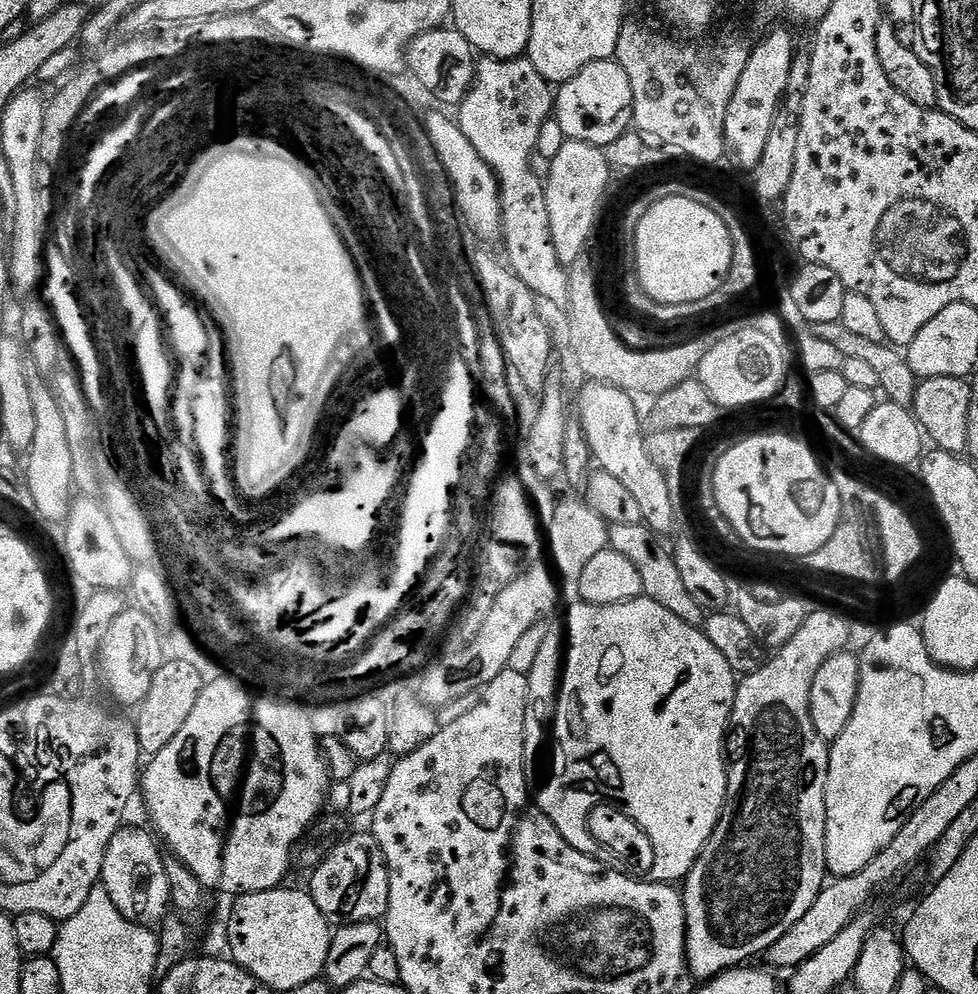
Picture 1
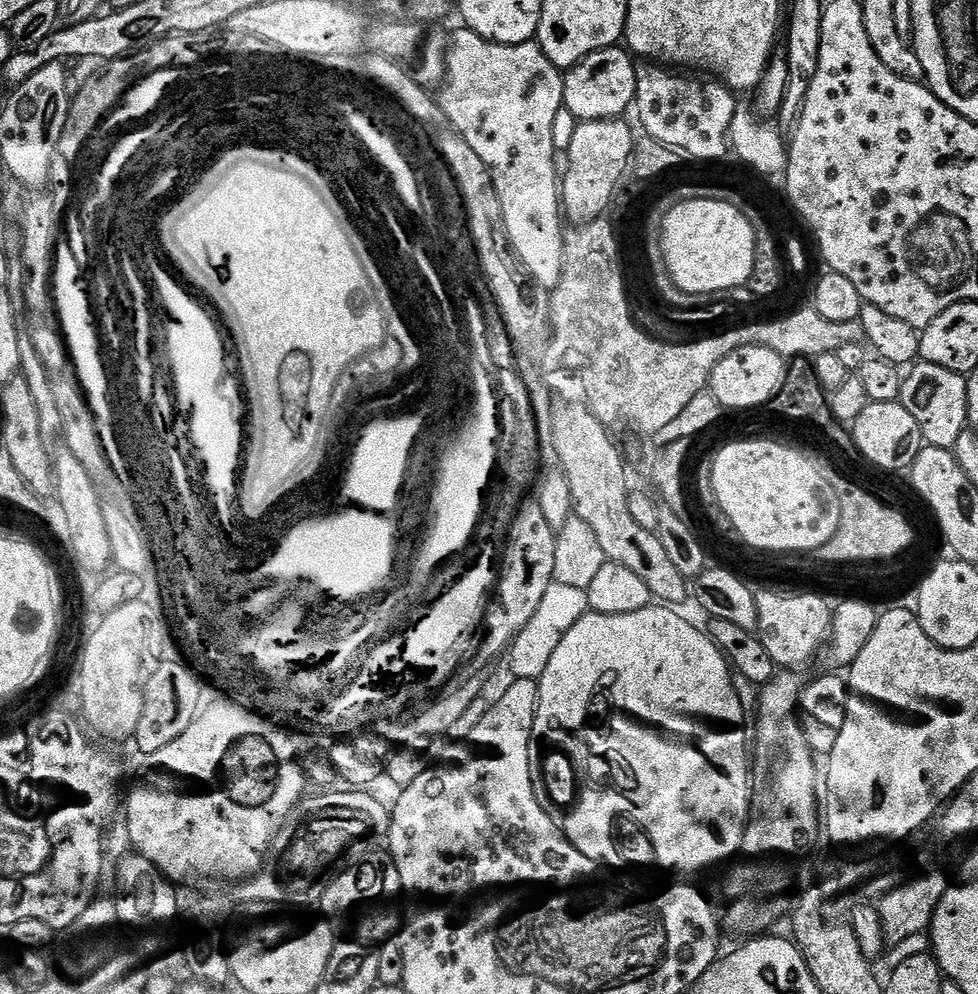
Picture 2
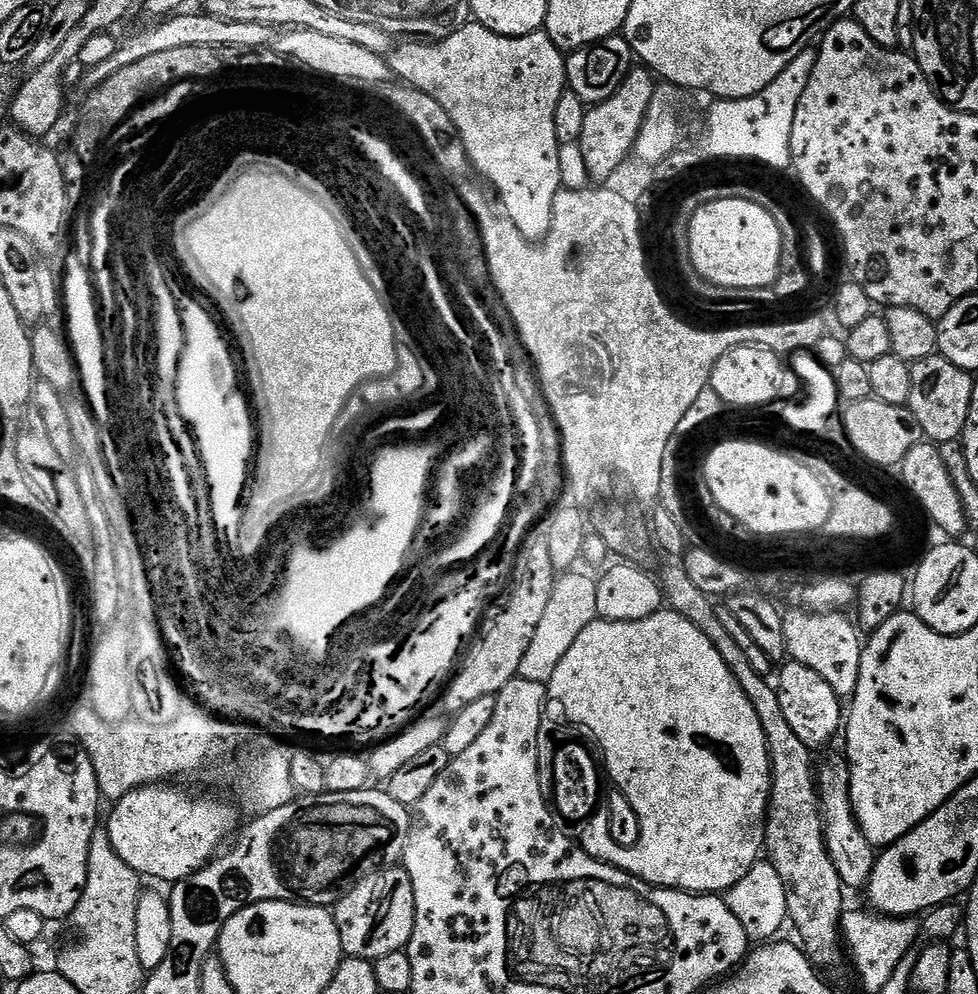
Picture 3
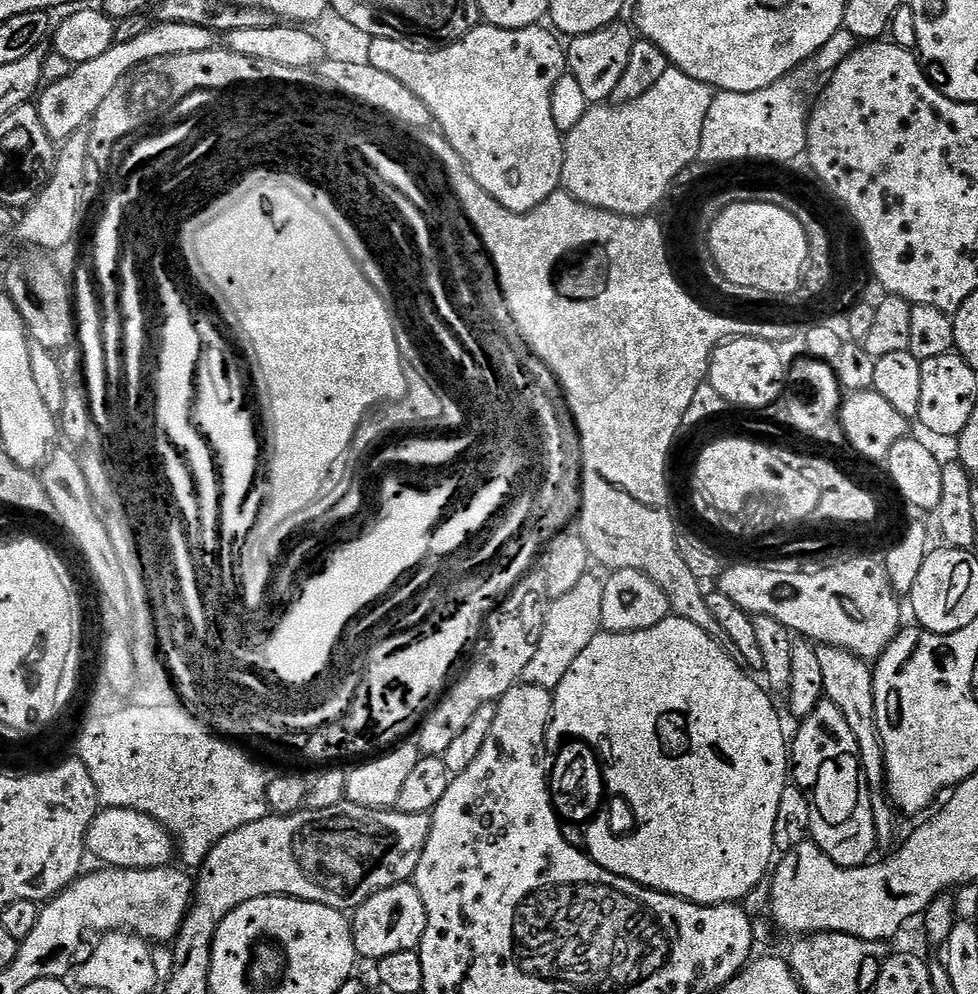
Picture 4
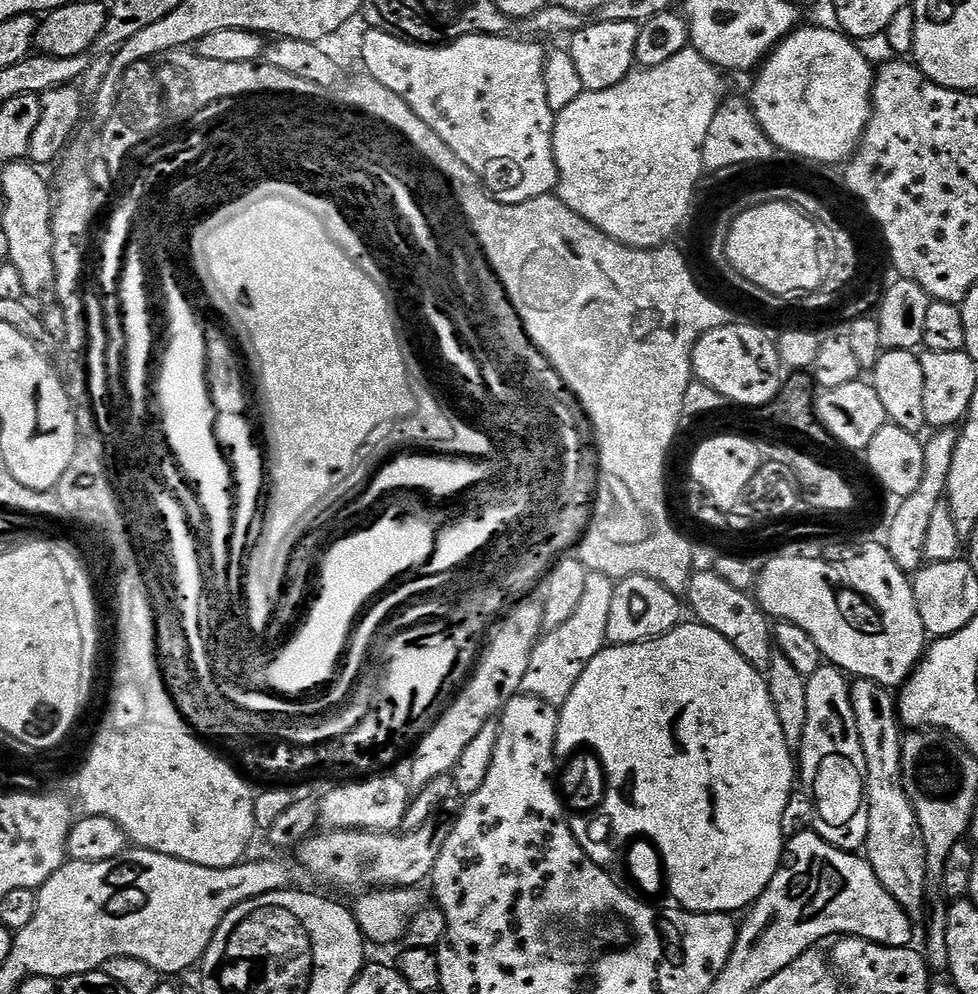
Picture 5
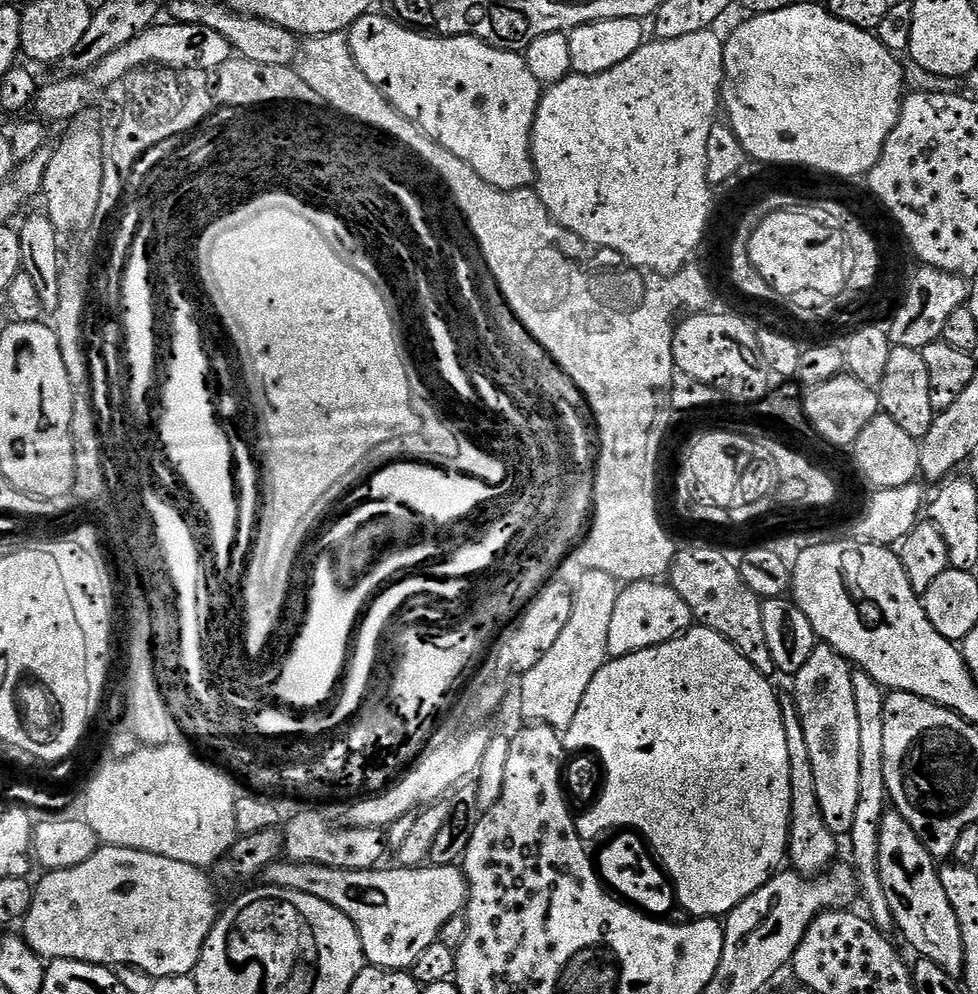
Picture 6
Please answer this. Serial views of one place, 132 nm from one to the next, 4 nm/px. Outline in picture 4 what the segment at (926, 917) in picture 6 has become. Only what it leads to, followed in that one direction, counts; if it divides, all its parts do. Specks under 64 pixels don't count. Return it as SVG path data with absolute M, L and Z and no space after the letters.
M825 644L817 647L818 663L822 666L822 682L824 694L838 710L842 710L842 718L850 725L854 738L858 738L860 764L864 767L864 779L872 792L872 809L874 810L874 826L876 827L876 843L881 849L892 850L903 841L906 835L905 817L894 807L887 791L884 774L884 752L880 748L880 736L876 733L876 715L874 714L874 678L873 665L847 652L845 648Z

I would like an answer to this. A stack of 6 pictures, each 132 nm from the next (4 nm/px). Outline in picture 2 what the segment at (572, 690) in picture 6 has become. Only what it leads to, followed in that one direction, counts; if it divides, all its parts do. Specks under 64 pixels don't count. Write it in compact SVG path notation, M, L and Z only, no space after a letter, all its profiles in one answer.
M553 582L546 590L546 595L542 598L542 603L538 605L538 610L534 610L534 618L522 626L522 630L514 638L514 642L508 647L506 661L511 674L518 680L539 681L540 675L546 670L550 663L550 657L554 655L554 650L558 650L558 642L566 638L566 630L578 622L589 612L588 590L578 589L573 586L566 586L565 583Z

